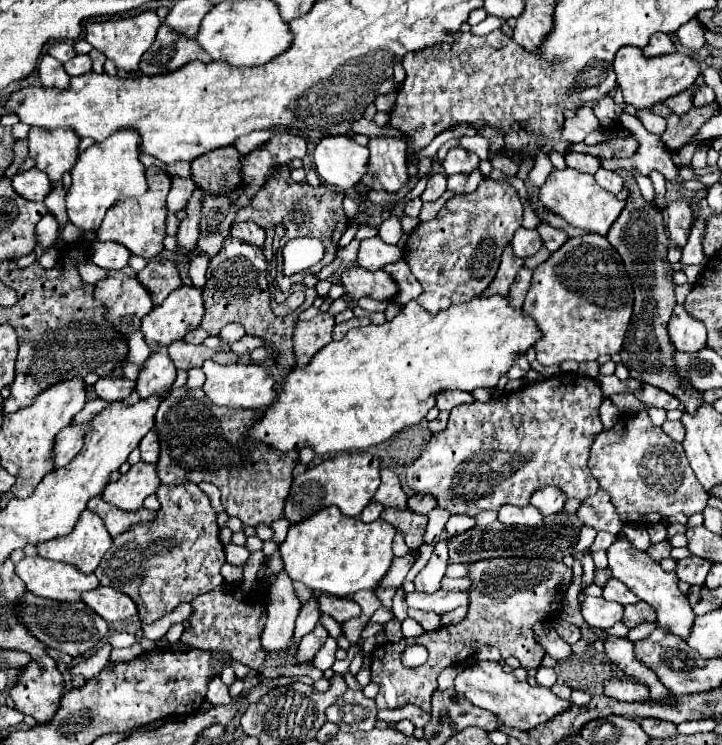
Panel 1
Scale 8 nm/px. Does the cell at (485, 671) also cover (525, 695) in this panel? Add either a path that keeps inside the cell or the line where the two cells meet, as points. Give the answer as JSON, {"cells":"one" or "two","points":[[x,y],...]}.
{"cells":"one","points":[[505,681]]}

